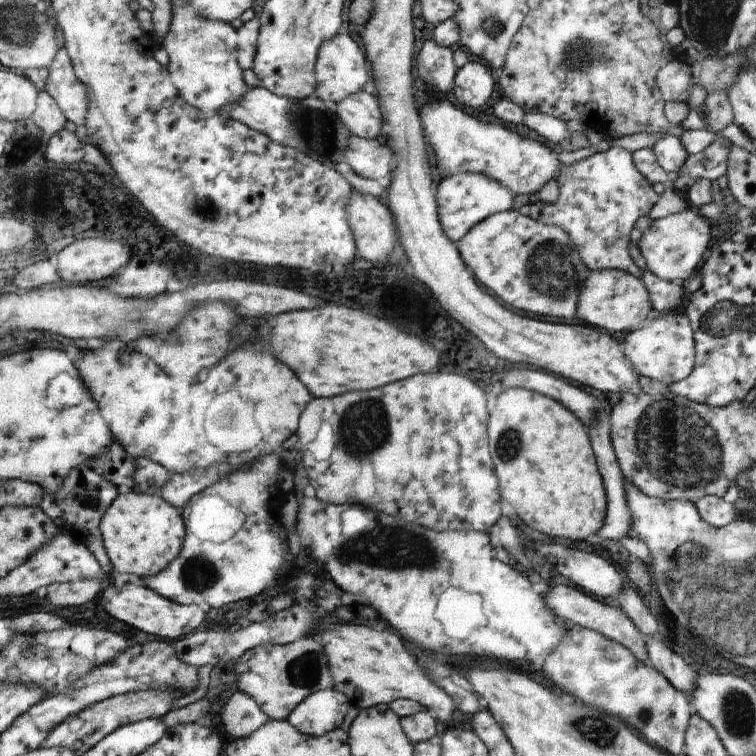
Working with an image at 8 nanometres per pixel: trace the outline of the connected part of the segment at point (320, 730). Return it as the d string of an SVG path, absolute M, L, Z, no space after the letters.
M332 687L313 692L291 712L287 721L306 736L326 735L341 728L349 709L348 699Z

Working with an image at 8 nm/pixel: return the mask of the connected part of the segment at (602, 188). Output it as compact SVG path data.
M610 147L603 153L594 153L571 165L561 167L562 175L557 183L560 186L560 195L555 203L534 202L530 205L529 216L545 225L556 225L563 228L571 241L580 251L584 264L591 271L595 270L621 270L631 273L632 276L641 277L643 270L636 266L630 256L630 230L640 216L646 216L658 200L658 194L652 190L648 179L644 178L638 170L634 170L632 153L622 147Z

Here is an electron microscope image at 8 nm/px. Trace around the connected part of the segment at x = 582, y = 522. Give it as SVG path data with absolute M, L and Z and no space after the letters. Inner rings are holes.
M520 387L498 389L497 400L492 420L488 420L488 436L492 436L492 456L496 456L496 474L504 500L514 506L524 524L538 532L578 542L595 539L604 524L608 498L589 430L559 401L537 392Z

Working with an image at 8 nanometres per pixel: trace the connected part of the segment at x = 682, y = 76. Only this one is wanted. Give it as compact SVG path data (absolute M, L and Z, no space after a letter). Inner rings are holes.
M669 60L668 64L664 65L664 72L660 72L660 80L655 80L656 84L660 84L660 92L663 92L665 99L672 102L682 102L686 98L686 90L692 82L690 78L690 67L686 63L678 60Z

